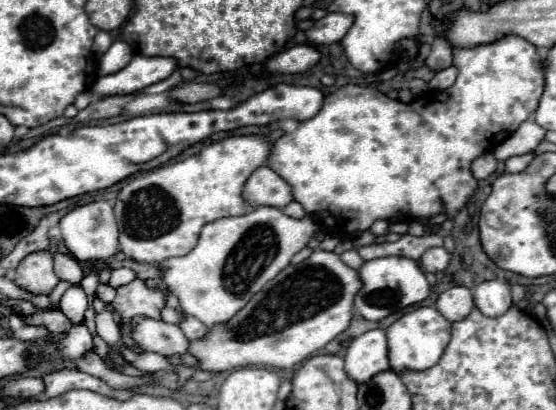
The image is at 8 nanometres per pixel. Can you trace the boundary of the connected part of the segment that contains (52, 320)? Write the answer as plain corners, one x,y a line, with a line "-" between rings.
53,309
53,311
47,311
47,313
35,313
31,317
25,317
27,323
31,325
43,325
47,327
55,337
69,331
73,327
73,323
59,311
59,309

